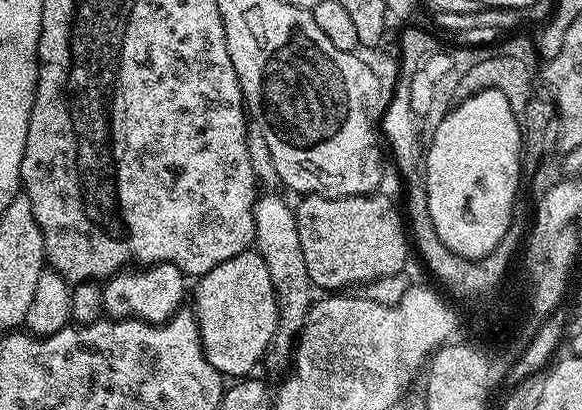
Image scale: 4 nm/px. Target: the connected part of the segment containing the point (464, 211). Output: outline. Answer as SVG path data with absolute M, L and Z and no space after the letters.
M485 88L463 98L458 104L442 118L428 149L426 208L432 217L432 225L436 225L440 241L444 241L452 253L465 259L482 259L500 243L514 221L518 178L522 179L524 175L521 167L522 130L508 97L495 88Z

